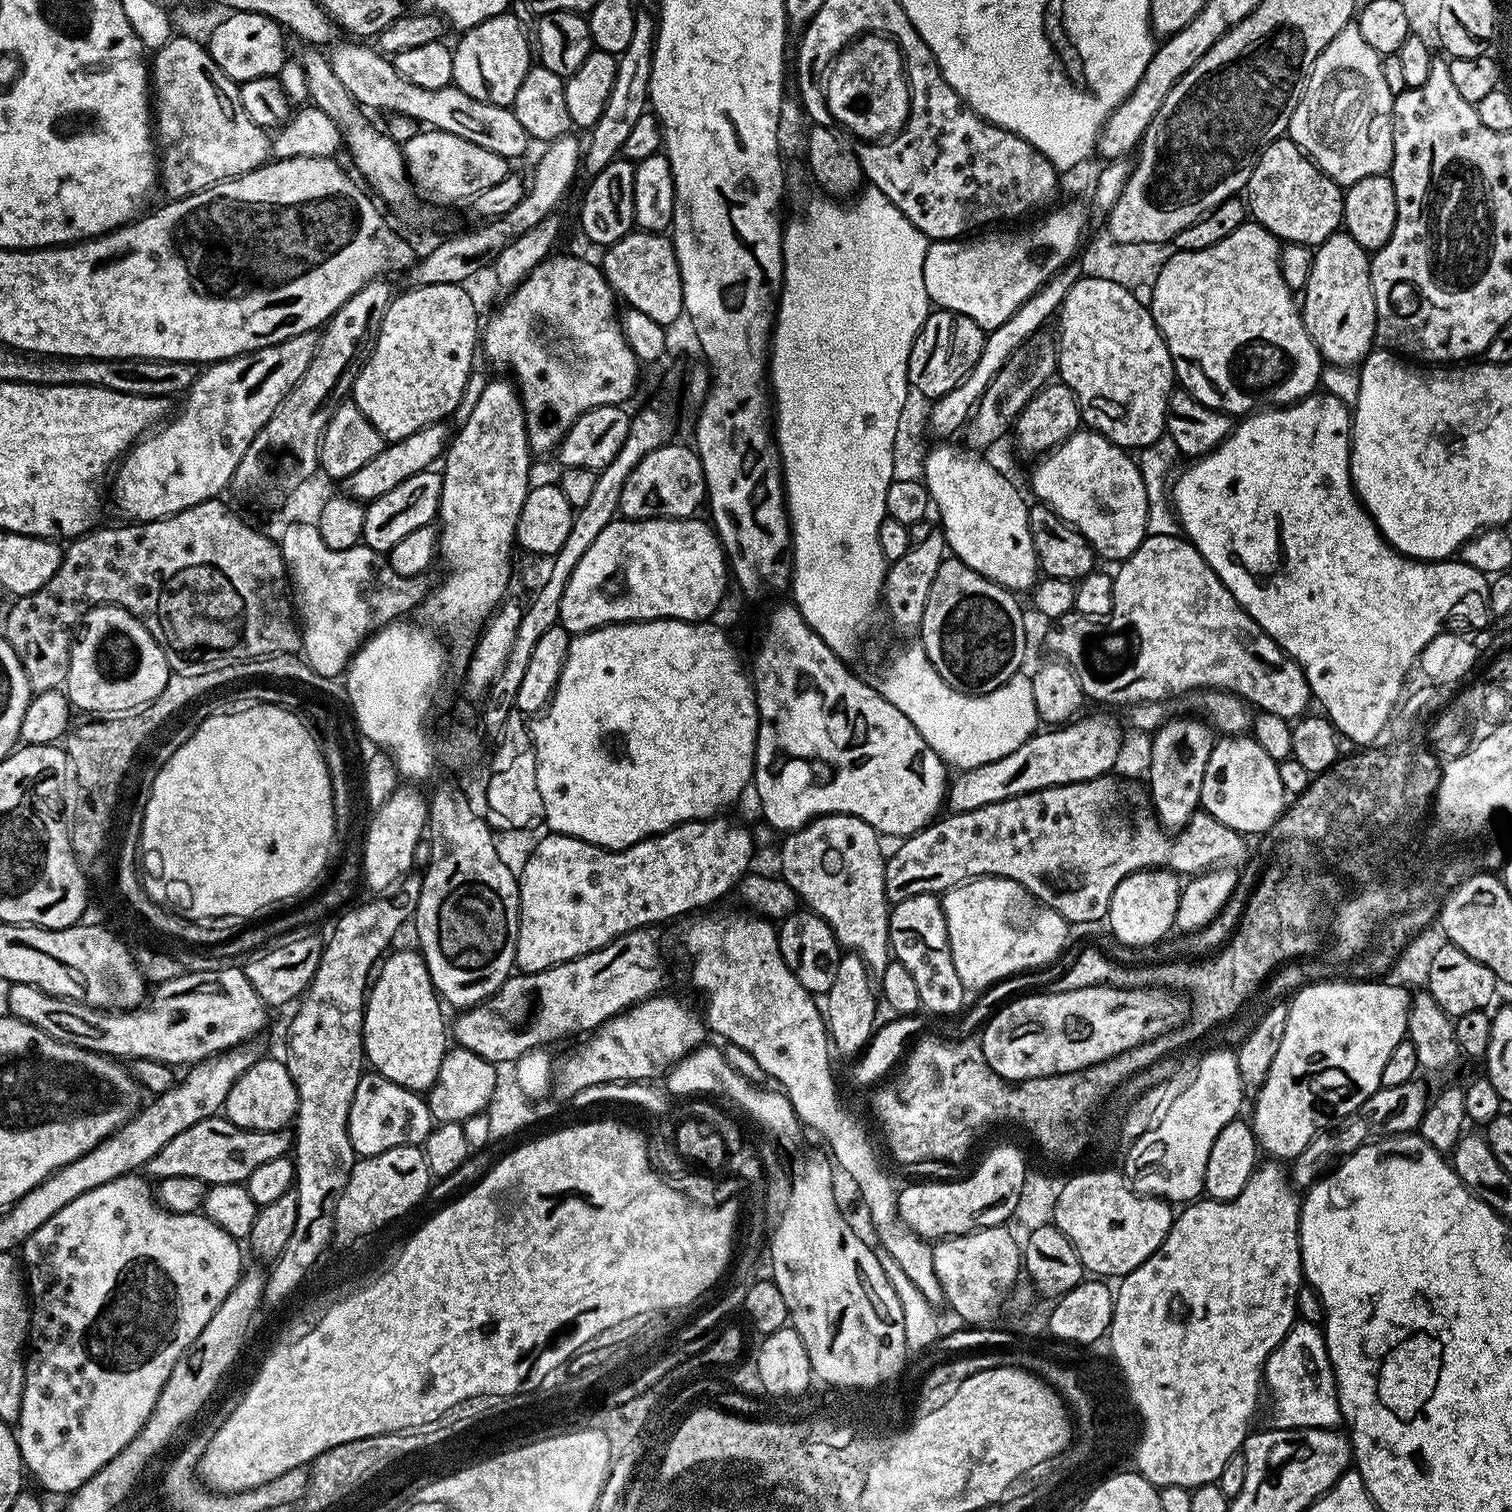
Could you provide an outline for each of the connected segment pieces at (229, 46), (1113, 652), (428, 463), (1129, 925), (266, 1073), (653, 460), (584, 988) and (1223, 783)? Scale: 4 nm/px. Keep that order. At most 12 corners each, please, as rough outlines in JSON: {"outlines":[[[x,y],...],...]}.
{"outlines":[[[234,12],[206,47],[241,84],[279,75],[286,59],[280,24]],[[1145,535],[1056,640],[1089,701],[1224,689],[1289,722],[1303,668],[1195,544]],[[444,422],[385,443],[342,481],[354,500],[390,494],[431,469],[450,443]],[[1162,867],[1115,887],[1106,924],[1126,946],[1173,931],[1181,877]],[[253,1059],[222,1112],[239,1128],[279,1132],[297,1088],[283,1059]],[[695,447],[654,449],[622,486],[629,520],[692,518],[706,500]],[[636,928],[513,974],[451,1021],[459,1047],[517,1061],[661,991]],[[1221,735],[1203,811],[1271,833],[1286,807],[1280,765],[1251,735]]]}

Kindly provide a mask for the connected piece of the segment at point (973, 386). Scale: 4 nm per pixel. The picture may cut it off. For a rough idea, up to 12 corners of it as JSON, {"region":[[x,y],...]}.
{"region":[[1059,269],[1002,326],[975,366],[935,397],[927,427],[952,438],[1010,354],[1059,309],[1081,277]]}

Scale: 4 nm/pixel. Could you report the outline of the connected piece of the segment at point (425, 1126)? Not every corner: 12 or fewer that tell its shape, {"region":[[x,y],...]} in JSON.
{"region":[[361,1075],[348,1137],[357,1157],[423,1145],[427,1099]]}

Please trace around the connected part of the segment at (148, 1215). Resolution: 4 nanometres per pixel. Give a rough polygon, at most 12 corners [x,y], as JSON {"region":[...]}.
{"region":[[143,1175],[22,1246],[27,1475],[77,1492],[242,1275]]}

